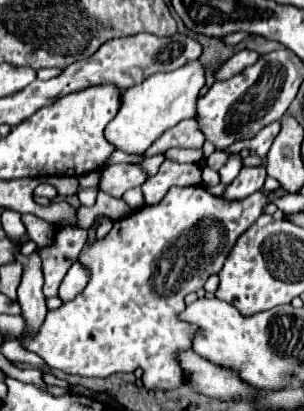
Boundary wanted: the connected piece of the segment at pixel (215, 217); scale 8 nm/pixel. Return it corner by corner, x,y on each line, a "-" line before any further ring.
202,185
172,187
172,189
164,195
164,199
162,199
160,203
146,205
146,207
134,211
132,215
114,221
112,231
110,231
102,241
96,241
94,245
86,245
86,247
84,247
84,251
82,251
82,255
80,255
80,261
82,261
84,265
88,265
88,267
90,267
90,273
92,273
92,275
90,275
90,281
88,281
88,285
86,285
86,289
84,289
82,293
78,293
72,301
66,301
66,303
62,303
58,309
48,311
48,315
46,315
46,319
44,319
44,323
42,323
38,335
36,335
36,339
20,339
22,345
24,345
26,349
38,353
52,369
60,369
60,371
64,371
64,373
78,373
78,375
84,375
84,377
108,377
108,375
118,373
118,371
134,371
134,369
142,367
142,369
144,369
144,379
142,379
142,383
144,383
146,389
168,391
168,389
178,389
178,387
182,387
182,385
188,385
188,383
186,383
188,377
184,377
184,375
188,375
188,373
180,367
178,357
180,357
180,353
192,349
192,341
194,341
194,337
198,335
198,327
192,325
192,323
186,323
186,321
178,319
180,311
184,311
184,307
186,307
184,297
186,297
188,293
192,293
192,291
202,289
204,283
206,283
206,279
208,279
212,273
218,273
218,271
222,269
222,265
224,265
224,261
228,259
228,255
230,255
232,247
236,245
238,237
240,237
250,225
256,223
256,219
264,213
264,207
270,205
274,197
284,197
286,193
288,193
288,191
284,191
284,189
276,189
276,191
270,191
270,193
254,193
254,195
244,197
244,199
224,199
224,197
212,195
212,193
210,193
206,187
202,187

